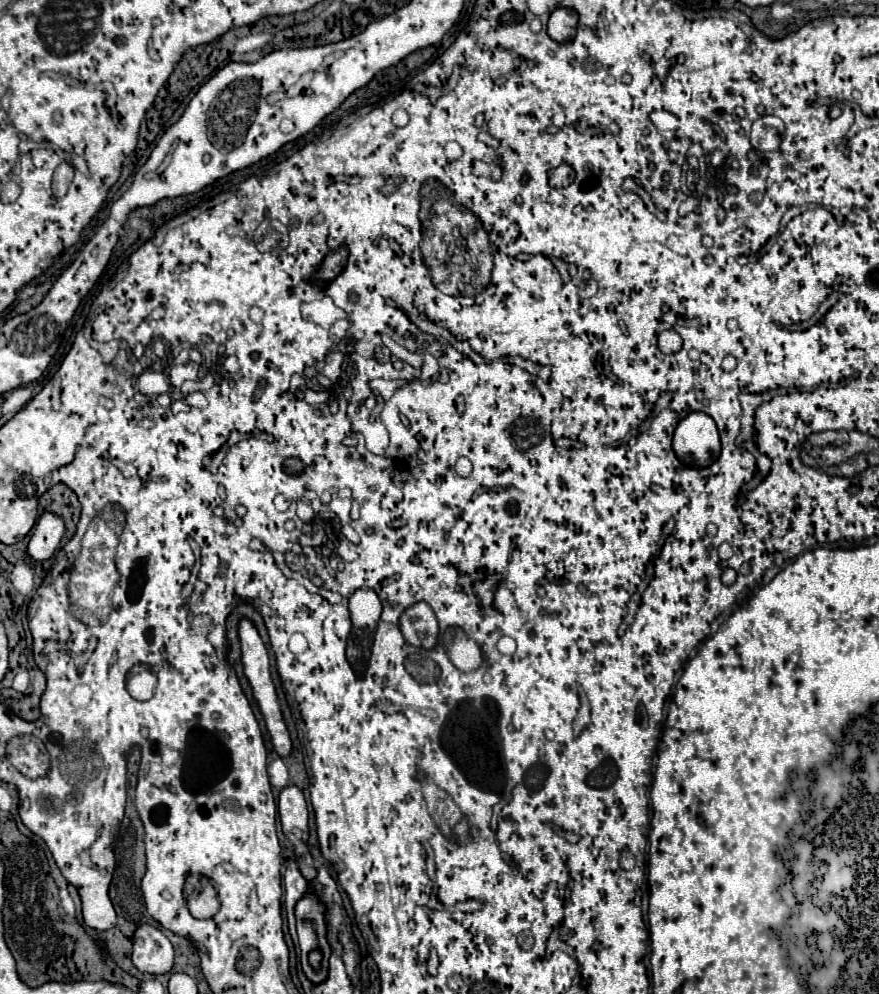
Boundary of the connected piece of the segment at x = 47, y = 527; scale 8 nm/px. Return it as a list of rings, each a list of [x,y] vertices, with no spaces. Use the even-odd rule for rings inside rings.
[[[45,512],[31,534],[27,552],[33,560],[49,560],[55,554],[61,538],[65,534],[65,524],[57,514]]]

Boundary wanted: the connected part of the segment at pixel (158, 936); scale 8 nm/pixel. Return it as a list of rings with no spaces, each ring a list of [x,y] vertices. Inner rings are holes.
[[[145,924],[135,930],[131,958],[141,972],[167,974],[175,964],[175,950],[159,928]]]

